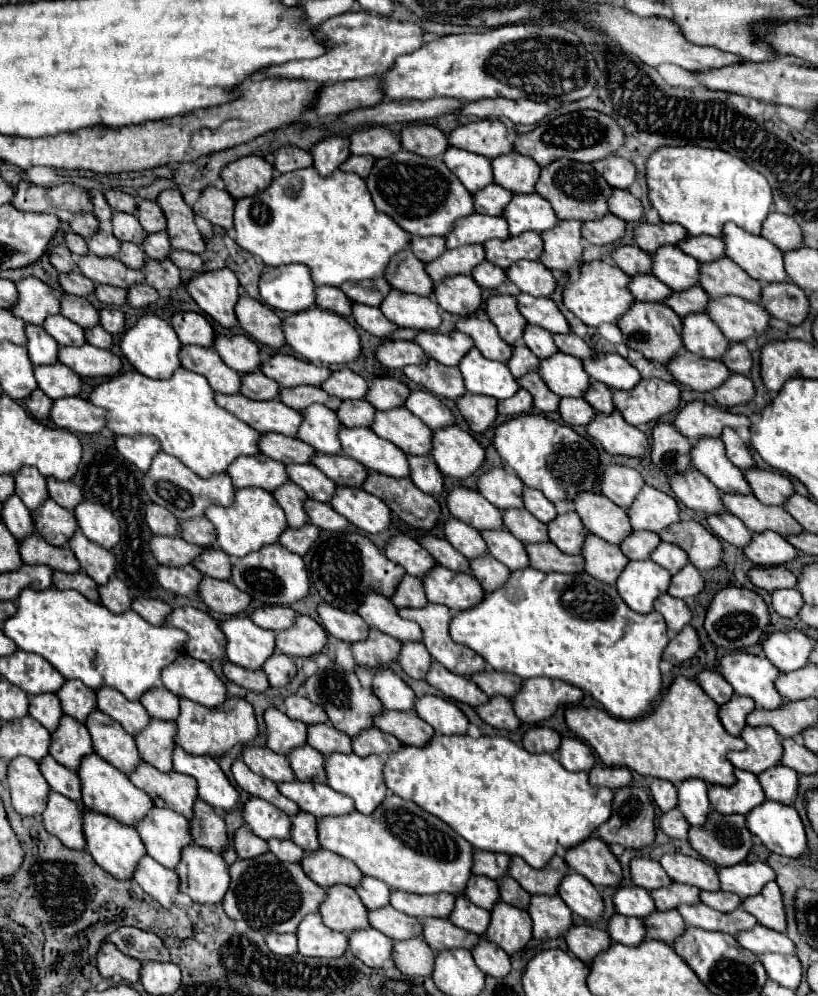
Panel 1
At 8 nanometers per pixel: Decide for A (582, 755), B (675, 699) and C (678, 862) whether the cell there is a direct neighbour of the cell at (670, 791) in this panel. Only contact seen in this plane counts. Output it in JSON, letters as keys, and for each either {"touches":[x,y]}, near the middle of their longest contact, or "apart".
{"A":"apart","B":{"touches":[664,779]},"C":"apart"}

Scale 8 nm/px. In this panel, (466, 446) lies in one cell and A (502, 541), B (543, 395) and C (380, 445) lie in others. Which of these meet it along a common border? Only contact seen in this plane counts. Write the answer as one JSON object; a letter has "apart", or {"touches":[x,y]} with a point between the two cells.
{"A":"apart","B":"apart","C":"apart"}

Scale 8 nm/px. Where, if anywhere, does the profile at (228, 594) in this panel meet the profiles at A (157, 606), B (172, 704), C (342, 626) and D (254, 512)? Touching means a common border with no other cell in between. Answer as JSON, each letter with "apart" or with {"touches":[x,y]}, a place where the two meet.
{"A":"apart","B":"apart","C":"apart","D":"apart"}

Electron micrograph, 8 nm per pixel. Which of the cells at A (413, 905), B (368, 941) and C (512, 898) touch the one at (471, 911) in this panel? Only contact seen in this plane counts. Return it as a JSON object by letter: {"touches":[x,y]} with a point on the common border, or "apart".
{"A":{"touches":[452,908]},"B":"apart","C":"apart"}

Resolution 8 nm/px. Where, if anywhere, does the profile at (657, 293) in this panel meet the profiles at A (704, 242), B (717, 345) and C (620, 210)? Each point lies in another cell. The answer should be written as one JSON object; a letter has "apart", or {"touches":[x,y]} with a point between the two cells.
{"A":"apart","B":"apart","C":"apart"}

